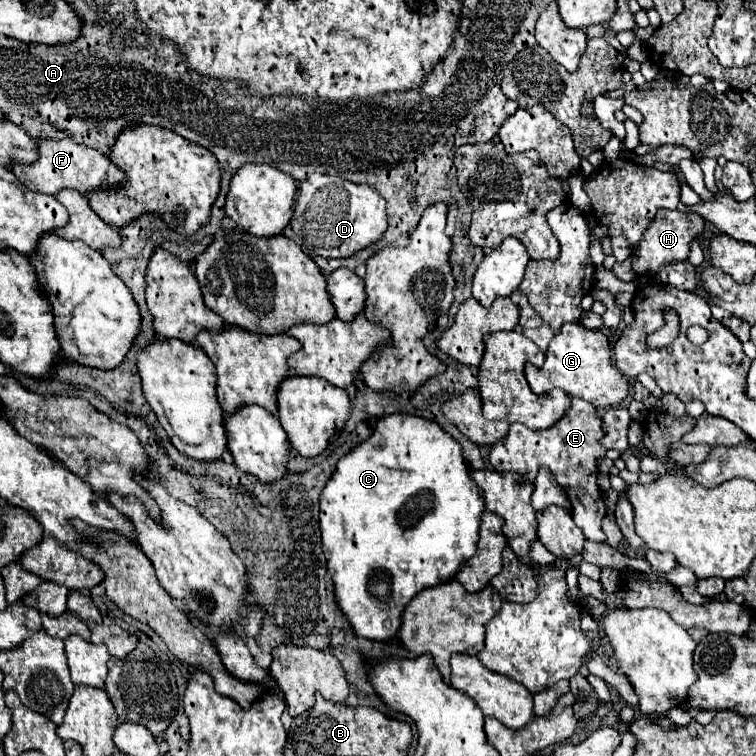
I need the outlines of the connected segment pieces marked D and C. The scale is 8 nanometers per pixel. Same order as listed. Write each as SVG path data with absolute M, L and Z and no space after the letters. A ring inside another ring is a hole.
M309 174L309 178L305 178L305 182L299 184L297 190L297 204L295 204L295 212L291 218L291 228L297 234L297 238L301 238L303 246L313 252L313 254L321 254L323 258L347 258L353 256L355 252L367 248L369 244L377 242L383 232L387 230L387 216L385 216L385 200L369 186L365 184L355 184L349 182L345 178L339 176L327 176L327 174Z
M387 414L377 420L369 440L345 454L321 492L321 538L327 572L335 582L339 608L345 612L357 636L391 640L397 636L401 612L407 602L427 586L441 584L457 574L461 564L475 554L479 520L483 512L481 488L473 482L461 444L437 422Z

